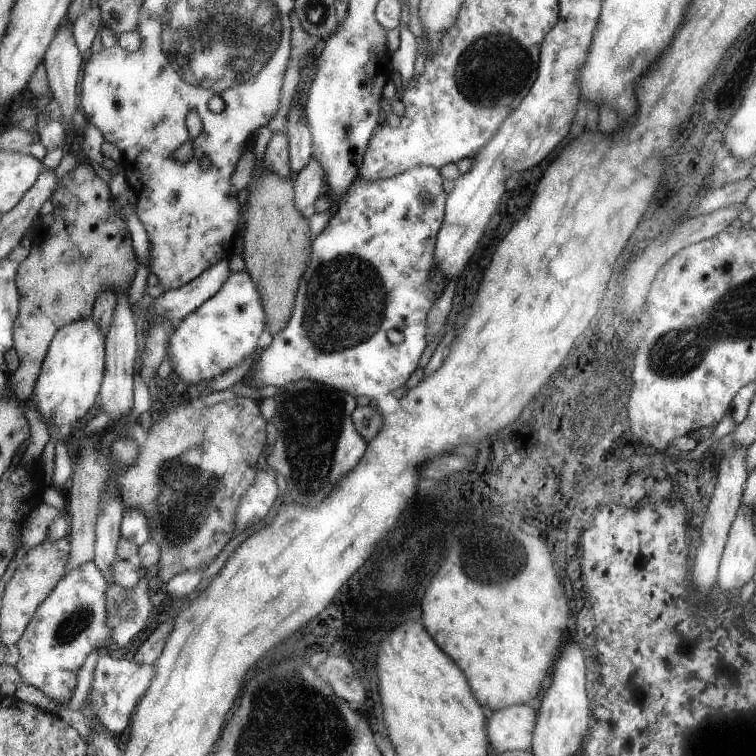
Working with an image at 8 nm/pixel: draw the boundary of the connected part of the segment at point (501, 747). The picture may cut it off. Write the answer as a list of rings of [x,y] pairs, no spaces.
[[[530,704],[508,706],[490,715],[489,741],[496,754],[504,751],[528,751],[532,730],[536,730],[536,712]]]

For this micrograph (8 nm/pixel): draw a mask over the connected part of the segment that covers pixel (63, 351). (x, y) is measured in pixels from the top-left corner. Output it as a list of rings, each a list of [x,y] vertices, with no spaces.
[[[92,316],[80,318],[58,331],[31,401],[40,410],[46,423],[60,426],[67,433],[71,431],[74,422],[80,420],[96,404],[96,395],[101,392],[105,370],[106,338]]]

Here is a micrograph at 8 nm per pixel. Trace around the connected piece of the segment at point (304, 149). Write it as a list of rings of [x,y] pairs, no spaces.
[[[302,106],[292,108],[287,115],[287,133],[289,134],[289,158],[292,162],[292,173],[300,173],[306,164],[313,158],[312,156],[312,136],[307,125],[301,122]]]

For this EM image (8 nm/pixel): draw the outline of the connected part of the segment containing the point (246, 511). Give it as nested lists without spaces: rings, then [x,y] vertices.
[[[260,468],[256,474],[254,484],[250,484],[246,492],[242,494],[242,500],[236,508],[236,516],[234,516],[234,529],[244,530],[248,526],[257,524],[262,520],[272,504],[276,502],[280,488],[276,484],[276,470],[272,468]]]

